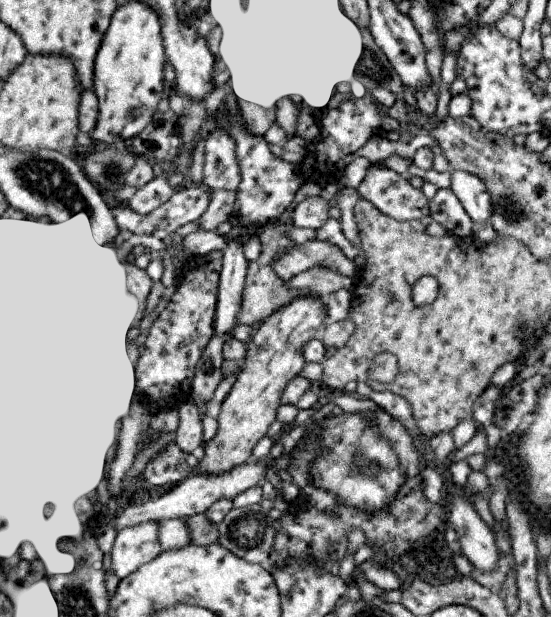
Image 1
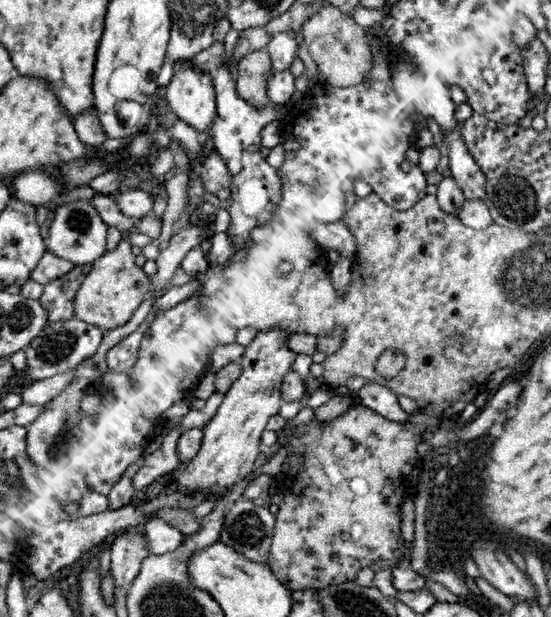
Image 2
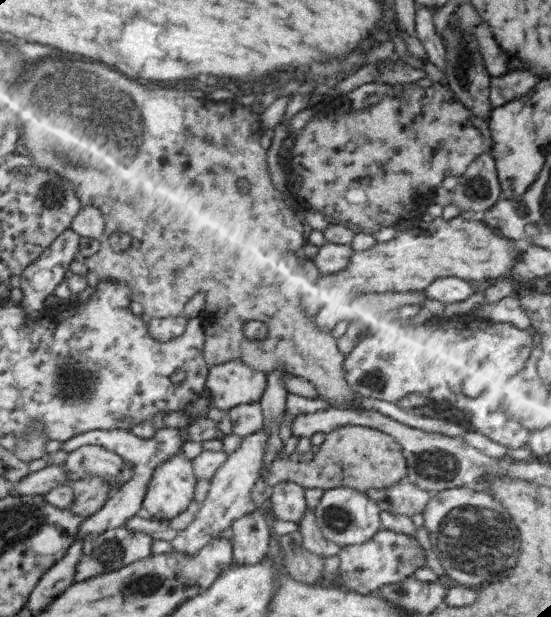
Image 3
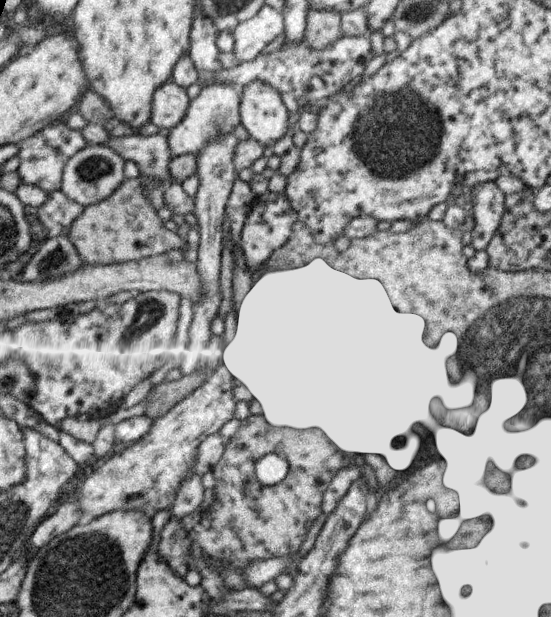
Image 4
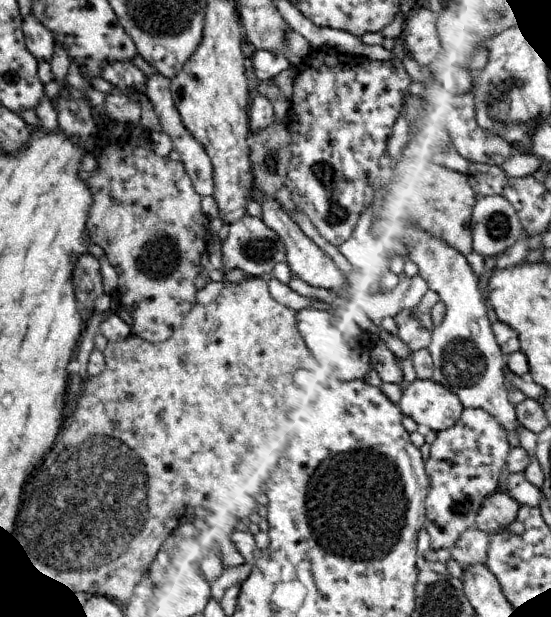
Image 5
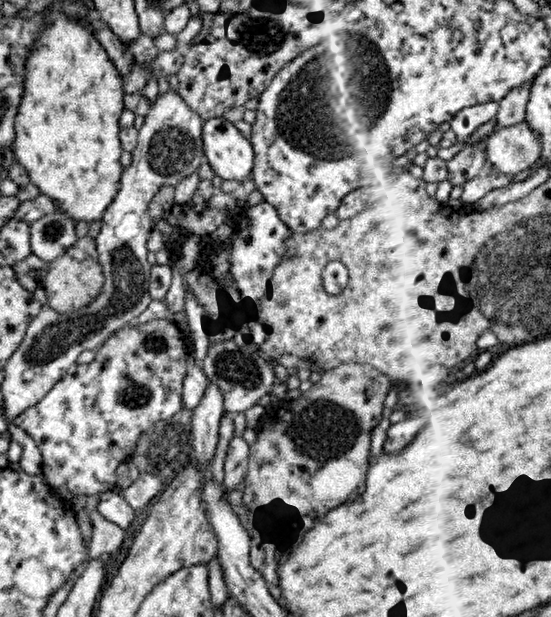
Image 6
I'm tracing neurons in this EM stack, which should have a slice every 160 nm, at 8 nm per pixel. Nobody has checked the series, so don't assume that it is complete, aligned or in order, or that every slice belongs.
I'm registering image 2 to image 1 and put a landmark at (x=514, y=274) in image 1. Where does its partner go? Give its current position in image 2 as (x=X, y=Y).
(x=518, y=270)

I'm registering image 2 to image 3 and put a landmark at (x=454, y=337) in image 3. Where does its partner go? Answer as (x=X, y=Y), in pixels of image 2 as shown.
(x=142, y=429)

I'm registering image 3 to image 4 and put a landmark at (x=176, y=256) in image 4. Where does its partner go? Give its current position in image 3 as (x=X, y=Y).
(x=327, y=406)

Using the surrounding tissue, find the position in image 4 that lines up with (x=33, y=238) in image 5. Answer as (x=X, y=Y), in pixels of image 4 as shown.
(x=352, y=551)

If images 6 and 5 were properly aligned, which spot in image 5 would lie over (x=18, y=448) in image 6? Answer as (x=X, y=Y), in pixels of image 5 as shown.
(x=389, y=48)

